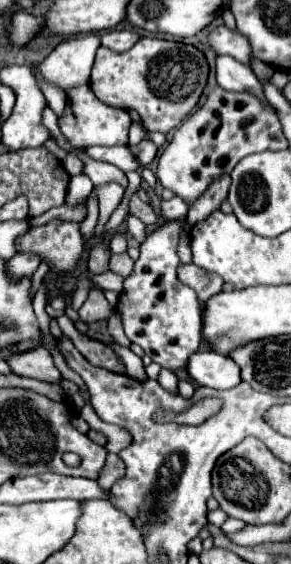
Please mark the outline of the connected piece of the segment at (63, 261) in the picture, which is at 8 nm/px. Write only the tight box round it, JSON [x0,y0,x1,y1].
[16,221,82,275]

